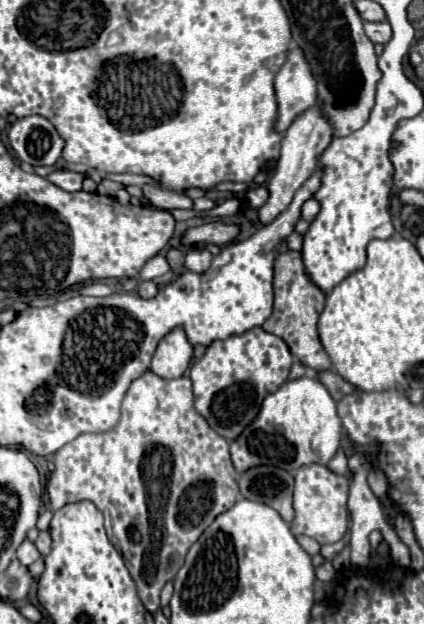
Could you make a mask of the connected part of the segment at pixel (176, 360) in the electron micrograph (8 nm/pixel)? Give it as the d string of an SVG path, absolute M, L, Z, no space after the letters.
M176 328L160 340L150 370L164 380L180 378L186 374L190 358L192 358L192 344L188 342L184 330Z

